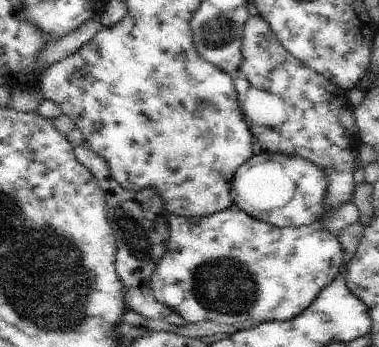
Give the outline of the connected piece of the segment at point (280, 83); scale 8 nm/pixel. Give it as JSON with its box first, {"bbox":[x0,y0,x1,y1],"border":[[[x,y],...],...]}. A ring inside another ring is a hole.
{"bbox":[233,16,361,219],"border":[[[251,16],[244,25],[242,39],[242,62],[233,75],[237,92],[237,103],[243,112],[245,123],[253,137],[259,141],[262,149],[274,154],[299,156],[321,168],[327,176],[328,186],[323,198],[321,219],[330,211],[352,202],[356,183],[353,173],[356,171],[356,159],[361,144],[357,129],[353,105],[349,102],[348,91],[330,82],[326,77],[307,67],[293,57],[272,32],[271,26],[261,16]]]}

